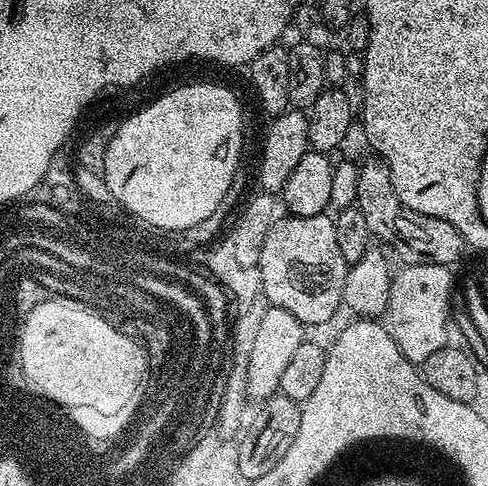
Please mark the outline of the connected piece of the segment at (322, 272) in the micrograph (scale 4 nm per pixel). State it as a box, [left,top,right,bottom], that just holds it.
[256,214,348,325]

